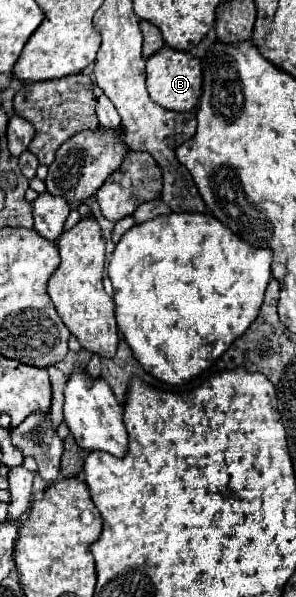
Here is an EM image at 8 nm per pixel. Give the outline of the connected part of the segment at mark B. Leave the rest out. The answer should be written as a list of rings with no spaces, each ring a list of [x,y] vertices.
[[[163,47],[147,59],[147,91],[155,103],[171,111],[191,111],[201,97],[201,63],[187,51]]]

